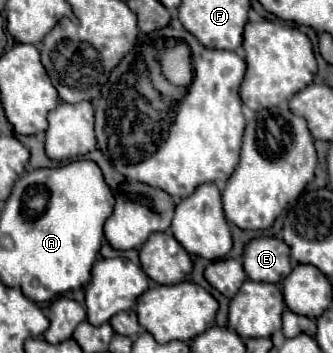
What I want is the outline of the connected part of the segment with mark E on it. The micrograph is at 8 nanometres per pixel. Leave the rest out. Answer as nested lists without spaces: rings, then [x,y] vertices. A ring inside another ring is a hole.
[[[257,237],[245,247],[243,269],[251,281],[279,285],[291,271],[289,247],[275,237]]]

